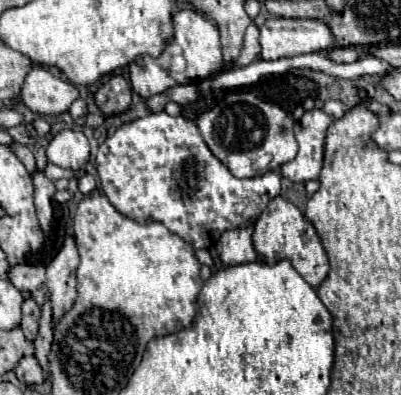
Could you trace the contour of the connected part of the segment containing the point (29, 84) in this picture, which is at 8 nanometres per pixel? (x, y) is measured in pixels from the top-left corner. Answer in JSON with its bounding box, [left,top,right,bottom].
[21,67,79,115]

